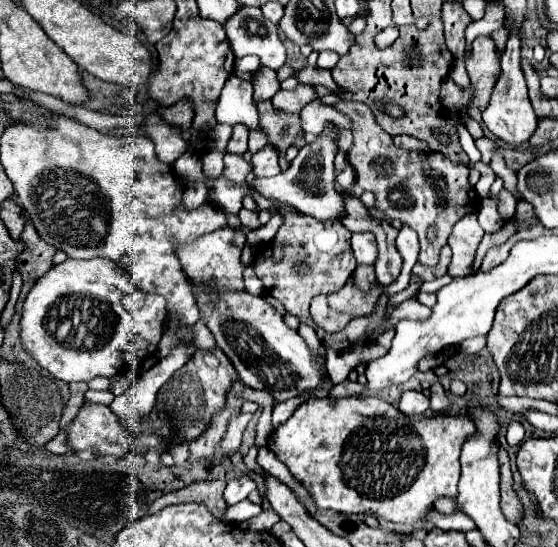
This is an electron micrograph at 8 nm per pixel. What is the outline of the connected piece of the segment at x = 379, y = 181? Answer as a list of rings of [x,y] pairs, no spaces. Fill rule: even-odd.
[[[338,101],[334,103],[342,115],[352,121],[354,143],[348,151],[348,161],[356,171],[354,185],[346,191],[352,197],[360,197],[362,191],[372,191],[376,195],[376,209],[386,217],[398,219],[404,225],[410,225],[420,237],[420,257],[422,265],[436,265],[438,253],[446,245],[452,225],[468,213],[476,213],[480,207],[480,197],[468,183],[468,167],[452,163],[440,151],[416,153],[416,149],[396,149],[392,137],[380,129],[372,109],[356,101]],[[428,227],[438,227],[438,233],[432,241],[426,239]]]

